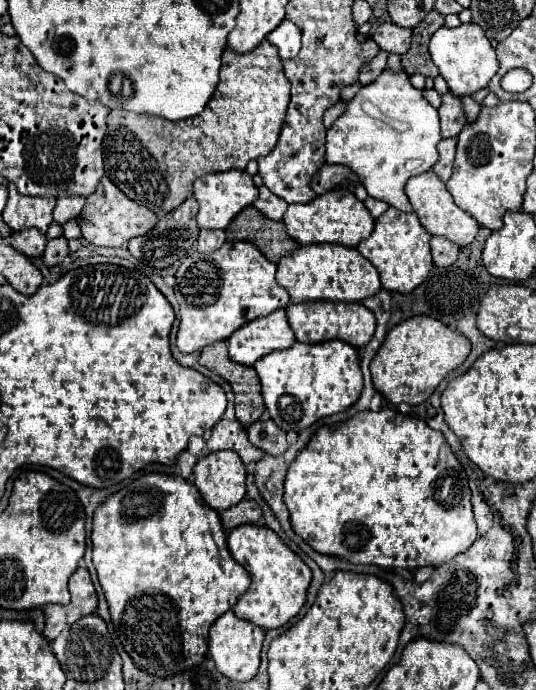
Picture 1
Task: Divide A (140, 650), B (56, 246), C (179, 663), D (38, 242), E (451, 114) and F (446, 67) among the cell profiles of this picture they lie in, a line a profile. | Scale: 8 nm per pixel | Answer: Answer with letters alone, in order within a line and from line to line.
A C
B
D
E
F

